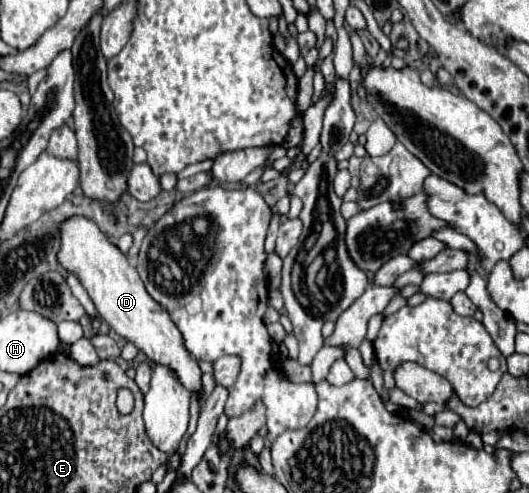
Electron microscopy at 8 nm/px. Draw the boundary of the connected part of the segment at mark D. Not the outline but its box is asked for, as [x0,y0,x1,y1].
[58,216,202,394]

